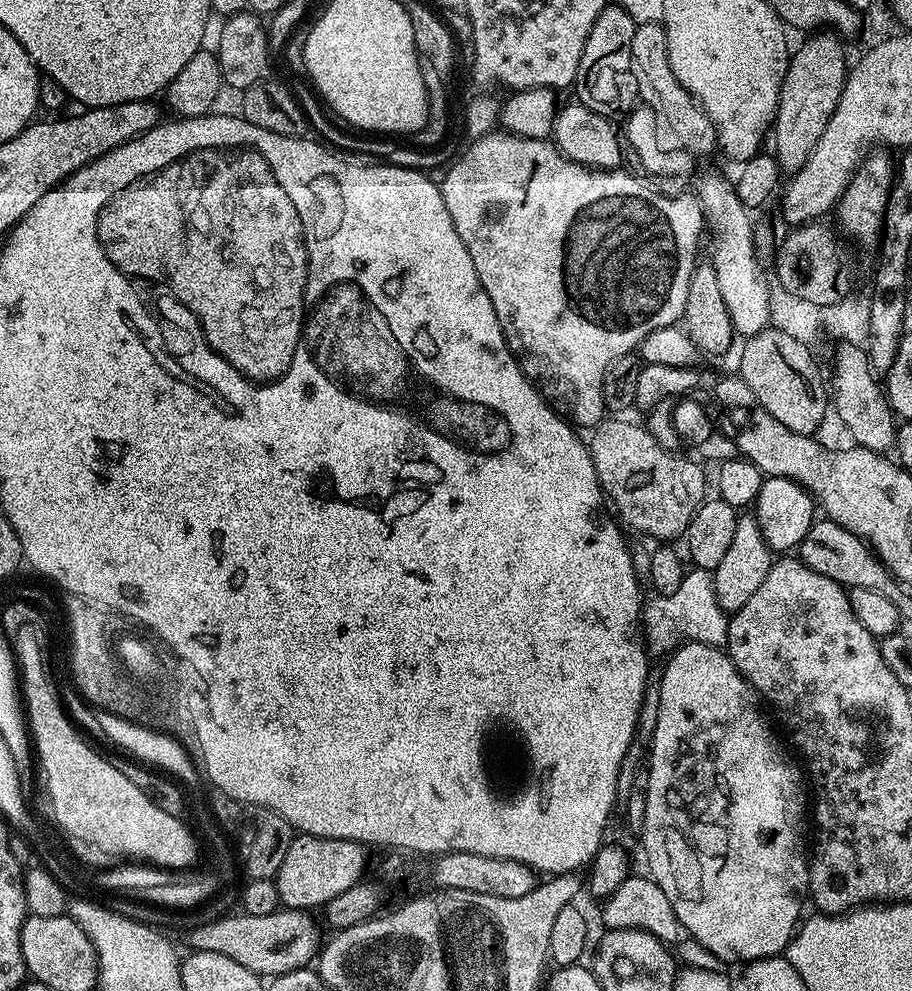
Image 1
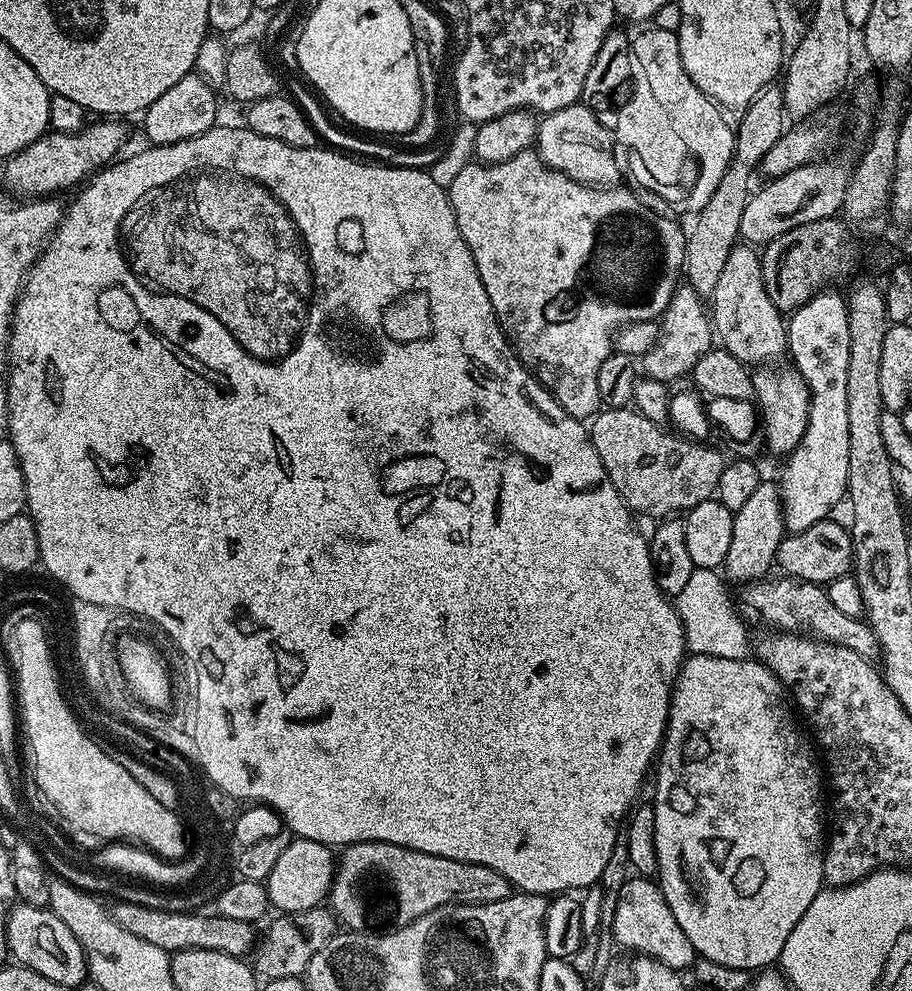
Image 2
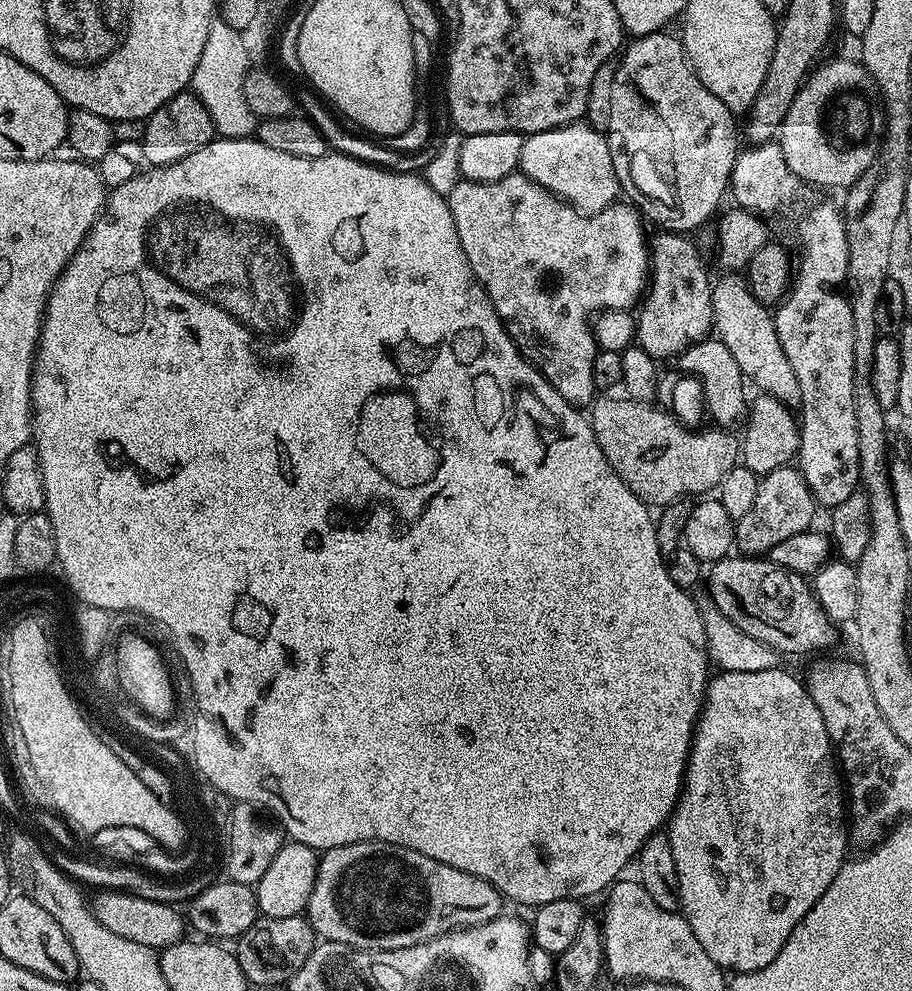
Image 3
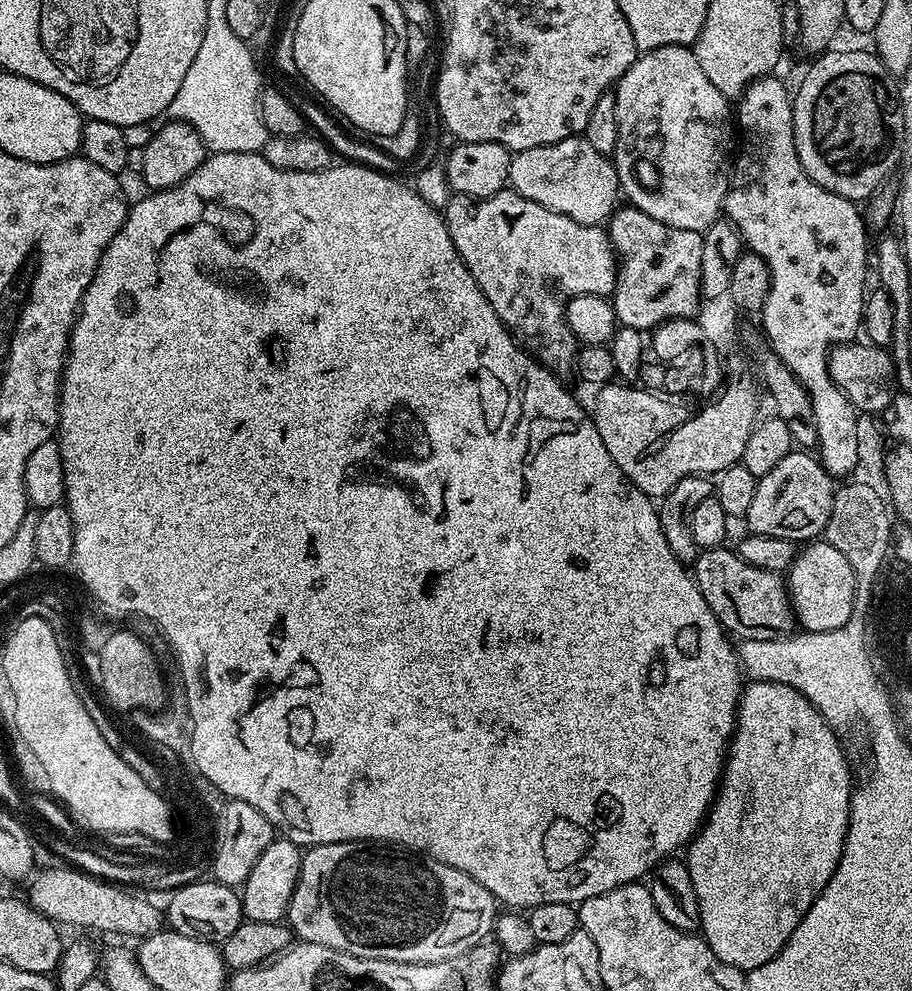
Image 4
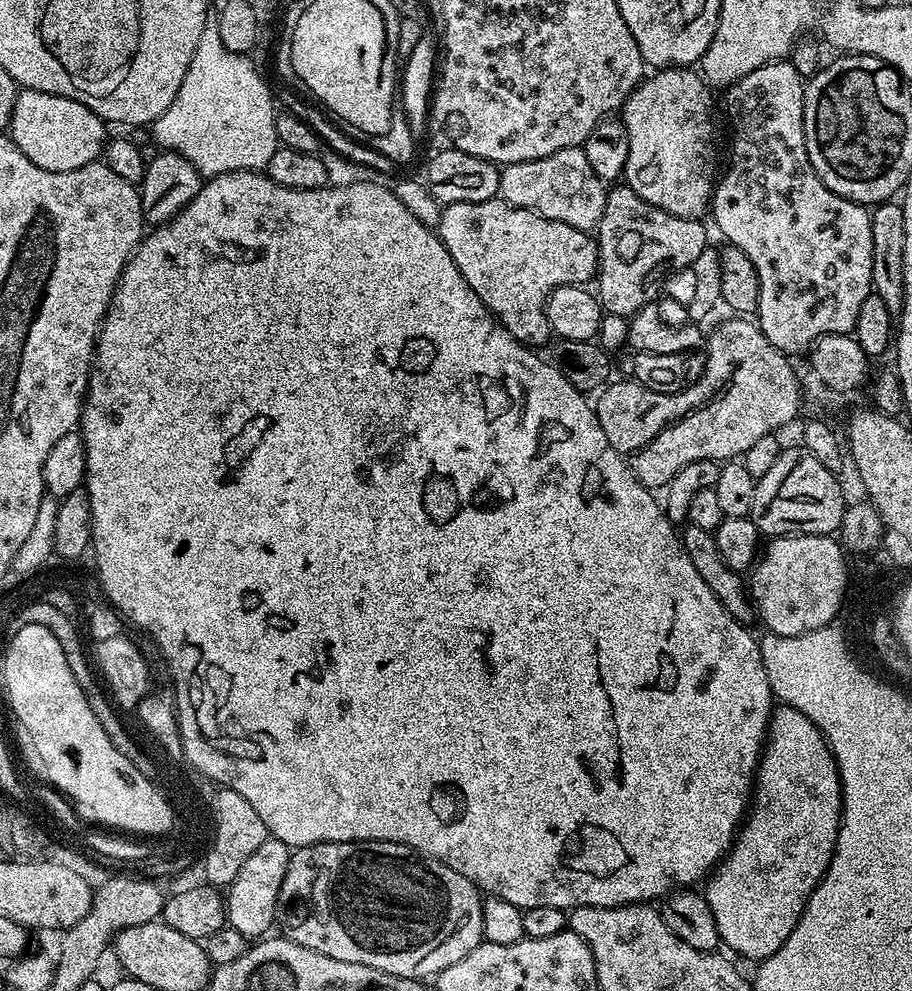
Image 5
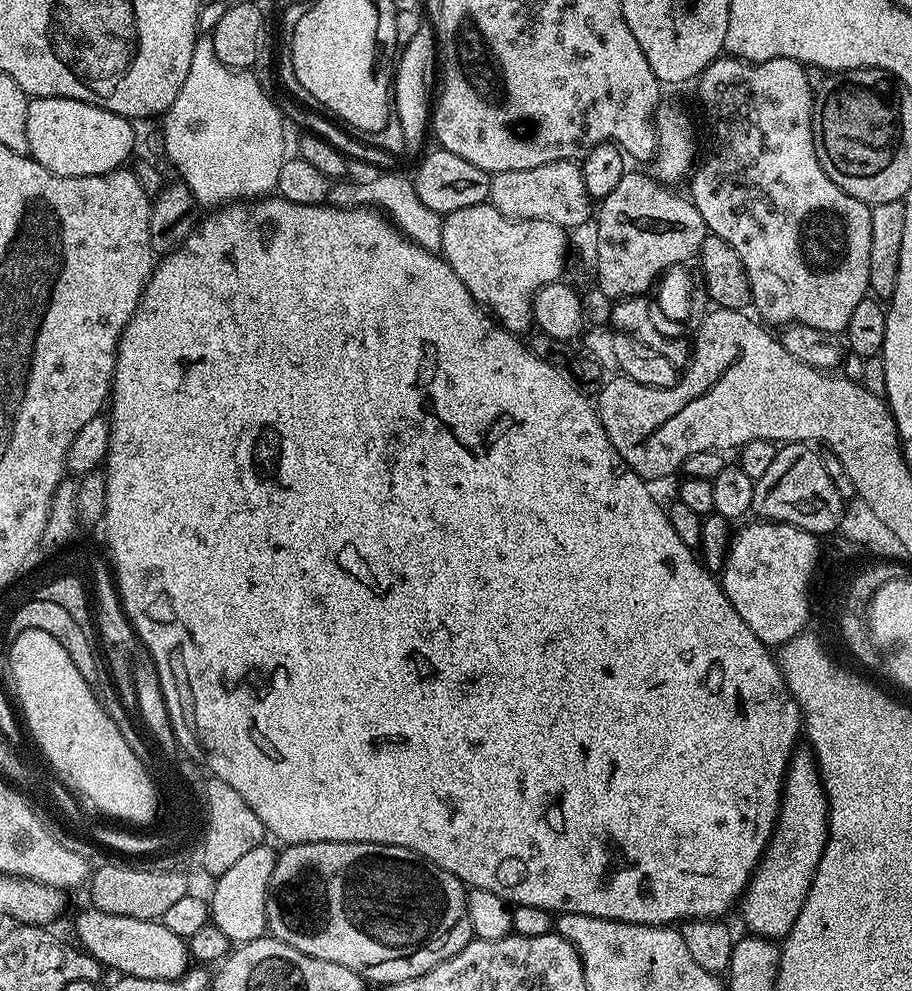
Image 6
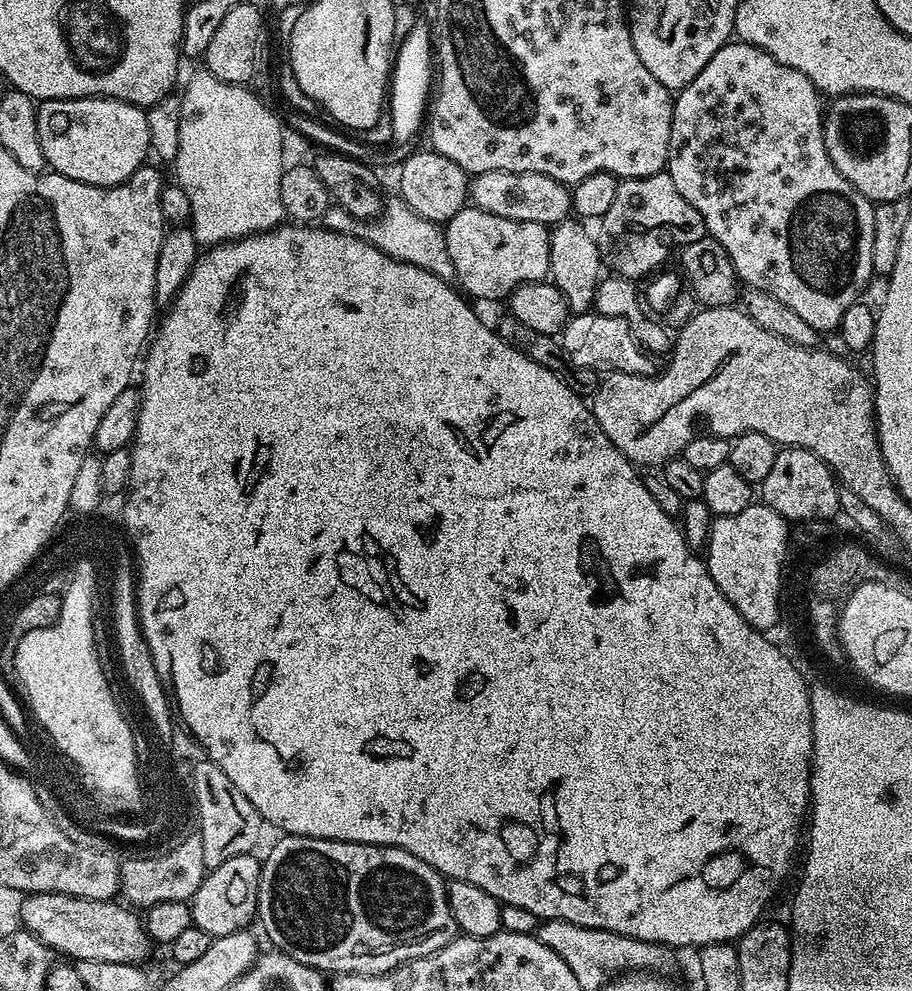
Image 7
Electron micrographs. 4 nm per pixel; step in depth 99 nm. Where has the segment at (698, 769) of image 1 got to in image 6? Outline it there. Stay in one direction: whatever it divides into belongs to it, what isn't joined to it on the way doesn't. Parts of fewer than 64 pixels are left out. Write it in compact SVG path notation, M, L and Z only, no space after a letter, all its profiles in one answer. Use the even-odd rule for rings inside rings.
M793 751L784 776L784 794L780 798L780 816L776 831L756 867L752 881L738 901L738 913L744 919L749 933L764 936L767 940L783 941L790 934L806 894L812 885L818 862L828 841L828 799L824 783L820 781L820 768L811 751Z

